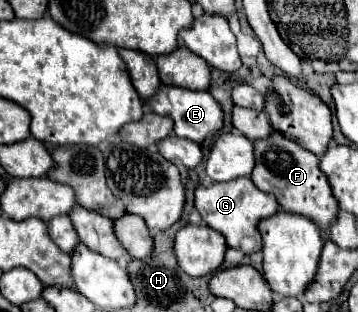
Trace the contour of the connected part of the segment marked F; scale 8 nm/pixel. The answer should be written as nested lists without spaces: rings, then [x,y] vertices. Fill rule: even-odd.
[[[273,132],[267,140],[253,142],[253,146],[257,164],[253,168],[251,180],[255,182],[255,186],[267,194],[273,194],[283,212],[301,214],[315,222],[321,234],[327,234],[339,218],[339,206],[335,202],[325,174],[319,170],[319,158],[279,132]]]

